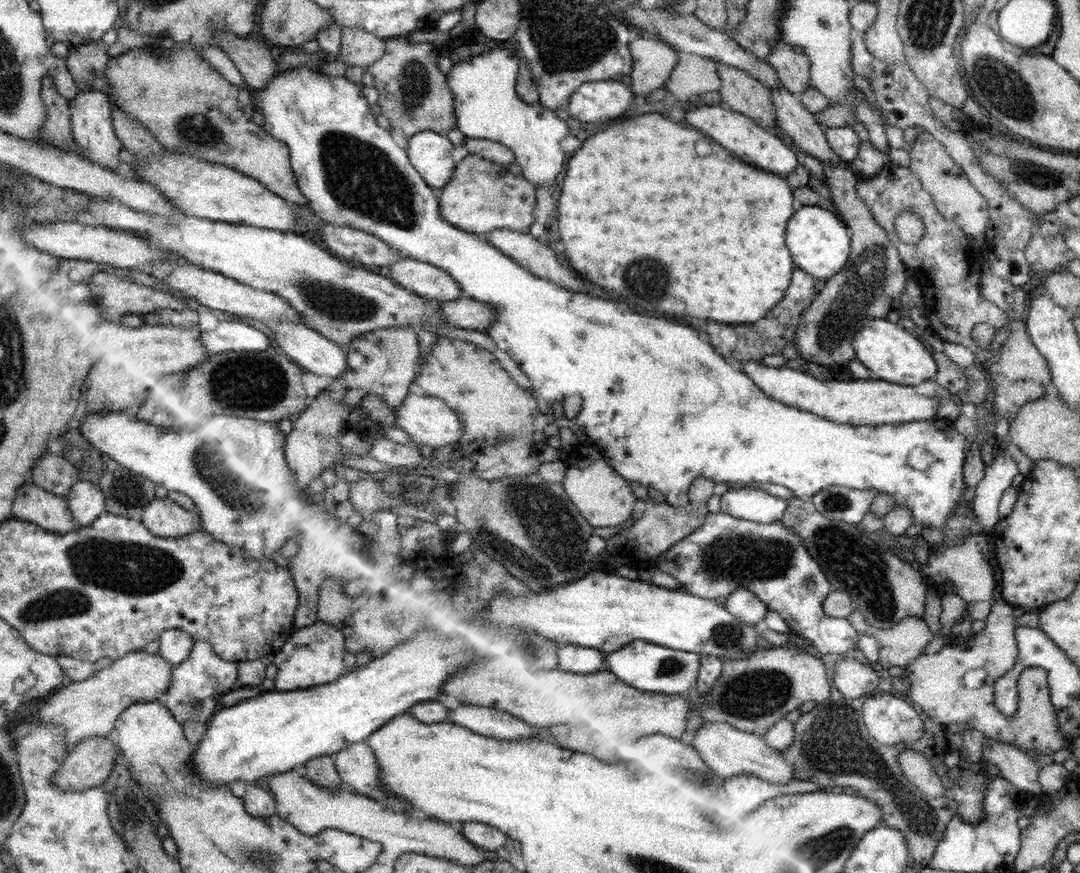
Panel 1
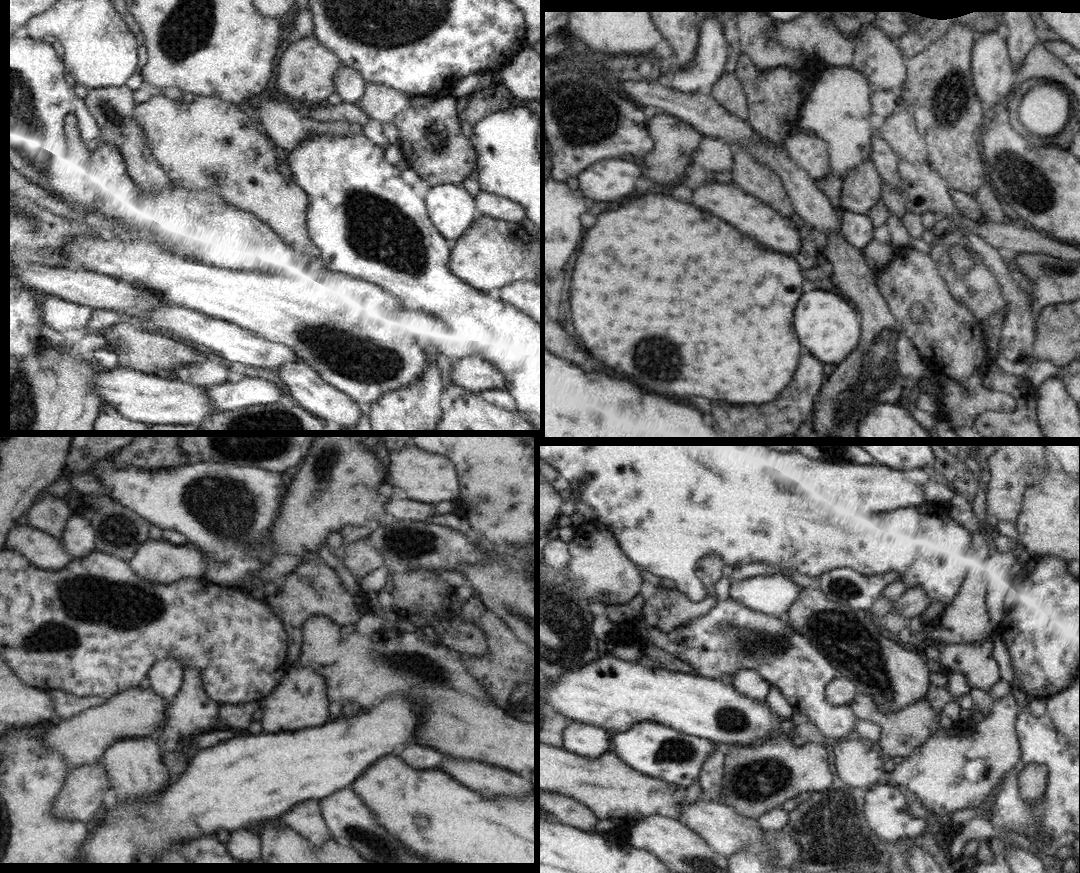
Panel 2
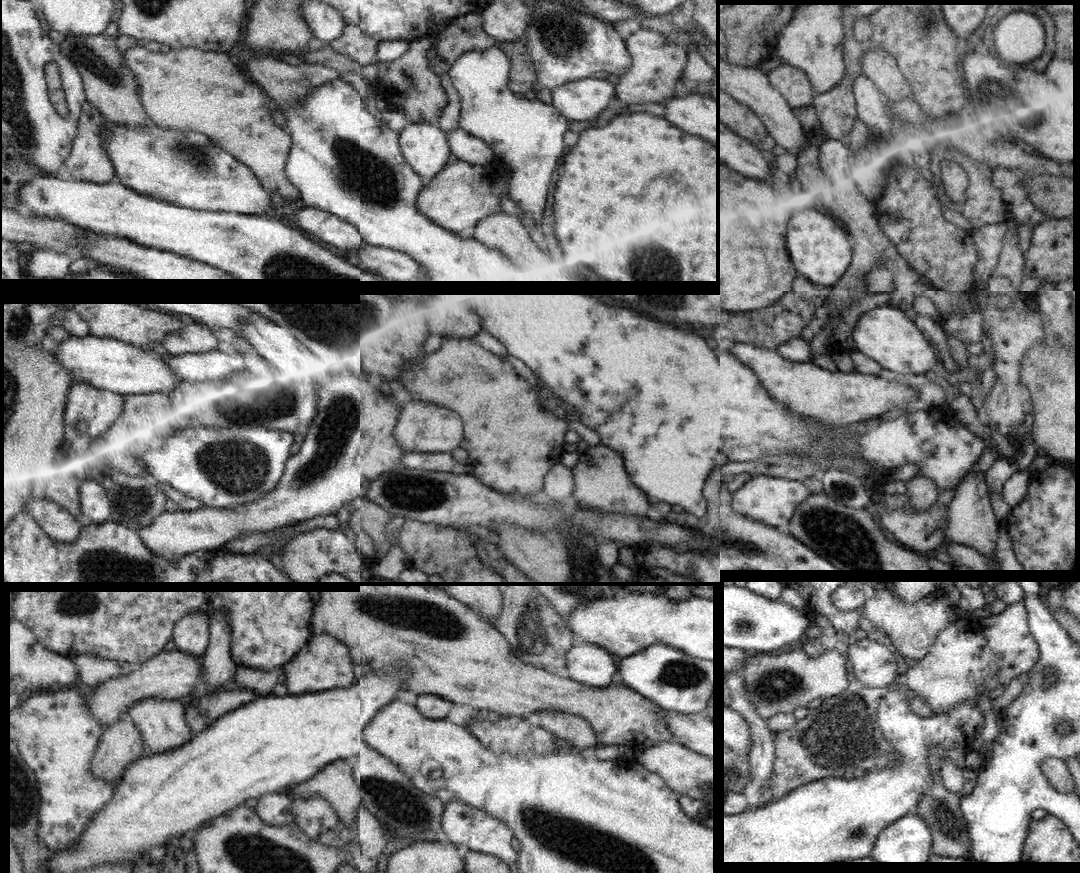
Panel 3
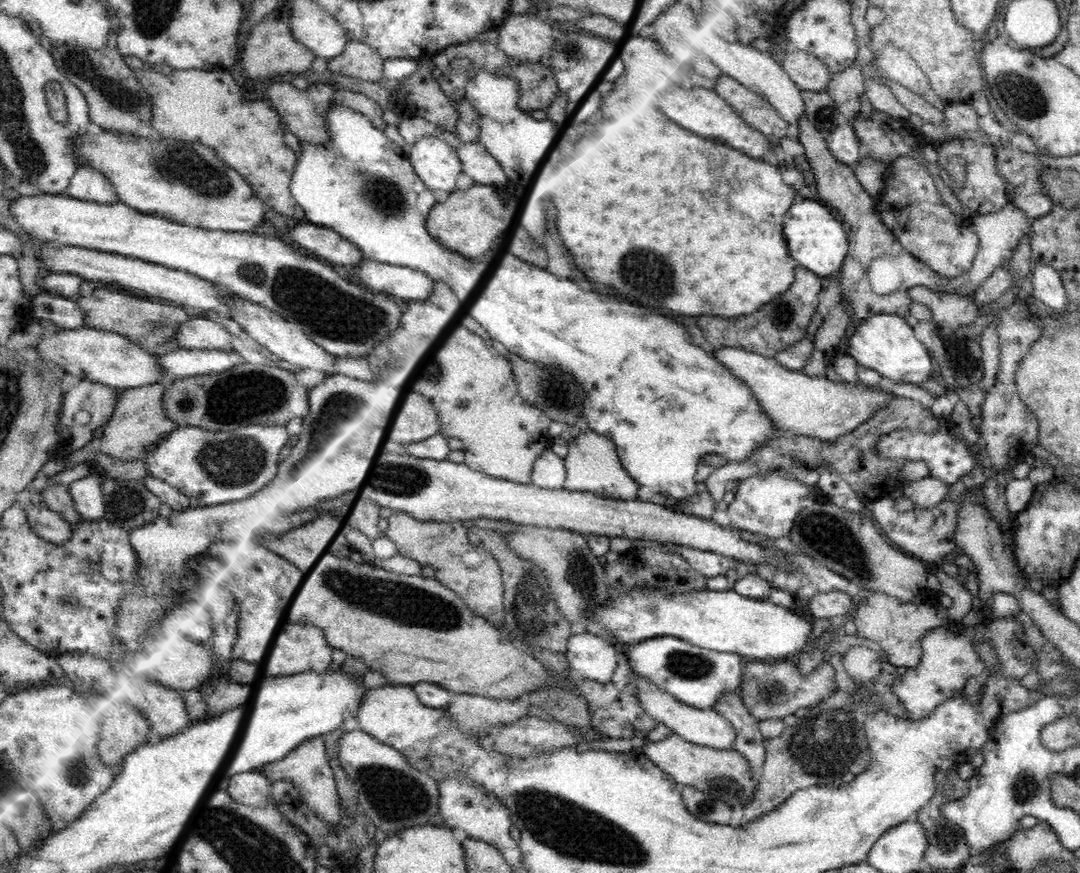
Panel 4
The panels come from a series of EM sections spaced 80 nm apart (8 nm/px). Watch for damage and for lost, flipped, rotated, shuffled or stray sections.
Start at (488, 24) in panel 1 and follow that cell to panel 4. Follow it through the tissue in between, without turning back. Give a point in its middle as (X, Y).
(525, 38)

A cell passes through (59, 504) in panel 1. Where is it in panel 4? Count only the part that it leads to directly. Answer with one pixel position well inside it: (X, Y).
(50, 524)

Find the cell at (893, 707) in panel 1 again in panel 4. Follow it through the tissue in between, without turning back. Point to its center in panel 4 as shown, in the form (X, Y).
(598, 828)

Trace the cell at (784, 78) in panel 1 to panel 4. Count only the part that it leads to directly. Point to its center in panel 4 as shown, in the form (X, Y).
(809, 72)

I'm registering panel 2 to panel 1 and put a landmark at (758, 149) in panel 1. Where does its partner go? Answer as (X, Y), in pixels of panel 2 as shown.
(772, 232)

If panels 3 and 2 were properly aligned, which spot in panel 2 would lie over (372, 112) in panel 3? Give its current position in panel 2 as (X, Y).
(397, 169)

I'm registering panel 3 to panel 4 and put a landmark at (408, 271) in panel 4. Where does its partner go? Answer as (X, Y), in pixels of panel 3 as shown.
(389, 250)

